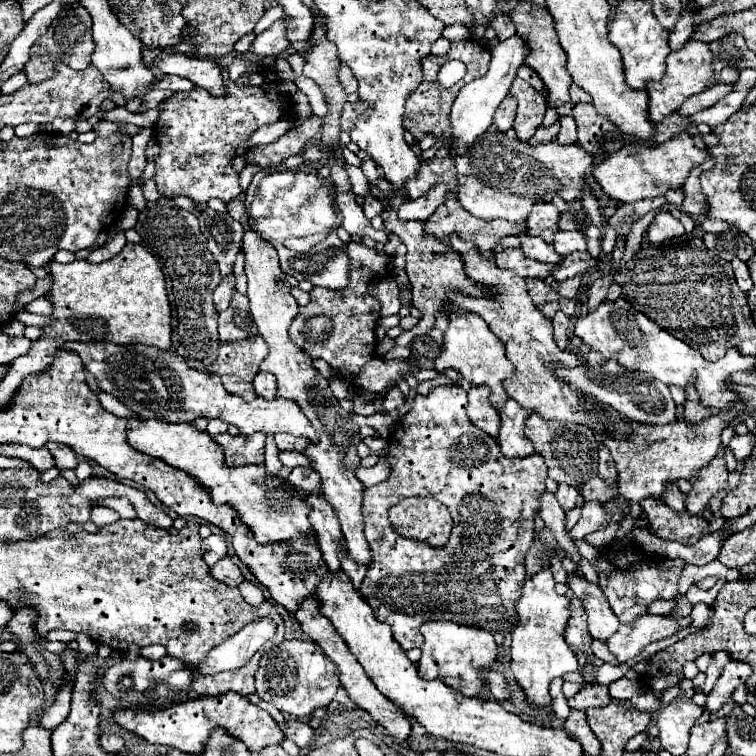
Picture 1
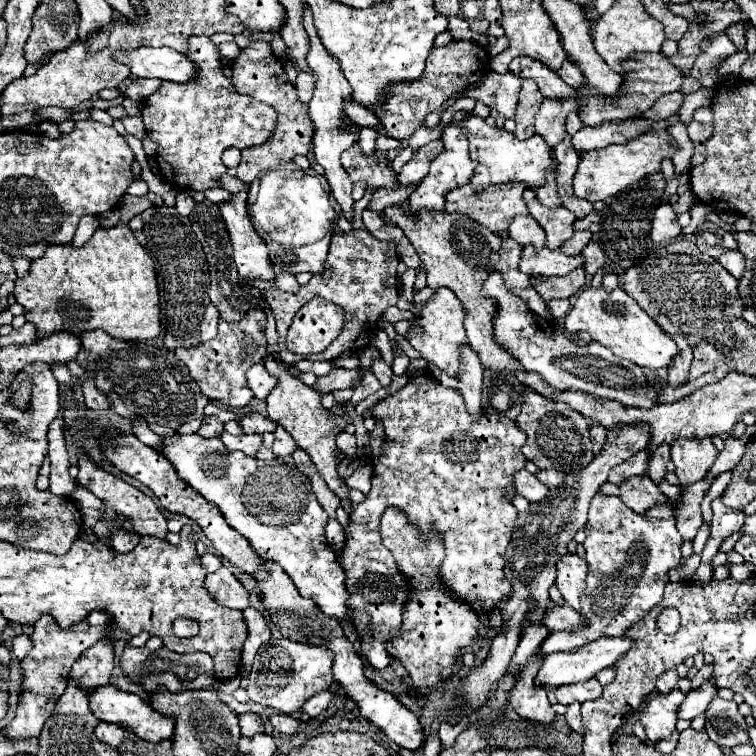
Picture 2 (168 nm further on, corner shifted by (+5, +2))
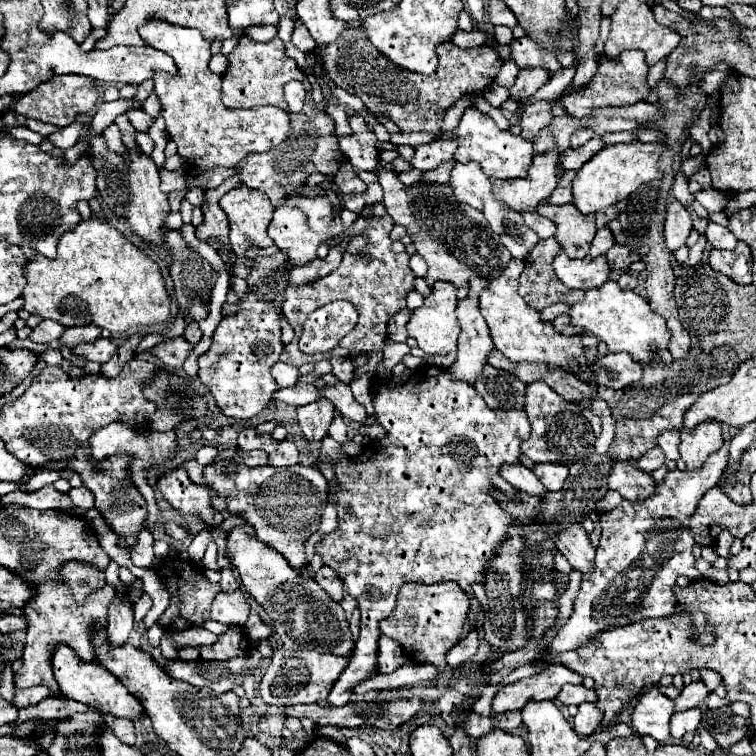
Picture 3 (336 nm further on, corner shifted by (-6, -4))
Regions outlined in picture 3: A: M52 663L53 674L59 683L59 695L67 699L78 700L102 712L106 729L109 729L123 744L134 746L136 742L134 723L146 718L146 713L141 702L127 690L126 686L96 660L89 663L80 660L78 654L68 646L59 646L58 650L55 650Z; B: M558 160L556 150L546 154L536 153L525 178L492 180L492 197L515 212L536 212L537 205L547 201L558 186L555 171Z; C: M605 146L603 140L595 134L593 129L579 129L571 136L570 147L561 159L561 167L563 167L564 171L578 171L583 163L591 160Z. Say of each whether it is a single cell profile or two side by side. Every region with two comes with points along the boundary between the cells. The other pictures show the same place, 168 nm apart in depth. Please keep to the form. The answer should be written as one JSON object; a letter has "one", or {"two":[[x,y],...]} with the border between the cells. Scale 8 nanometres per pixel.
{"A":{"two":[[104,715],[111,714],[134,722]]},"B":"one","C":{"two":[[595,136],[576,147],[569,147]]}}

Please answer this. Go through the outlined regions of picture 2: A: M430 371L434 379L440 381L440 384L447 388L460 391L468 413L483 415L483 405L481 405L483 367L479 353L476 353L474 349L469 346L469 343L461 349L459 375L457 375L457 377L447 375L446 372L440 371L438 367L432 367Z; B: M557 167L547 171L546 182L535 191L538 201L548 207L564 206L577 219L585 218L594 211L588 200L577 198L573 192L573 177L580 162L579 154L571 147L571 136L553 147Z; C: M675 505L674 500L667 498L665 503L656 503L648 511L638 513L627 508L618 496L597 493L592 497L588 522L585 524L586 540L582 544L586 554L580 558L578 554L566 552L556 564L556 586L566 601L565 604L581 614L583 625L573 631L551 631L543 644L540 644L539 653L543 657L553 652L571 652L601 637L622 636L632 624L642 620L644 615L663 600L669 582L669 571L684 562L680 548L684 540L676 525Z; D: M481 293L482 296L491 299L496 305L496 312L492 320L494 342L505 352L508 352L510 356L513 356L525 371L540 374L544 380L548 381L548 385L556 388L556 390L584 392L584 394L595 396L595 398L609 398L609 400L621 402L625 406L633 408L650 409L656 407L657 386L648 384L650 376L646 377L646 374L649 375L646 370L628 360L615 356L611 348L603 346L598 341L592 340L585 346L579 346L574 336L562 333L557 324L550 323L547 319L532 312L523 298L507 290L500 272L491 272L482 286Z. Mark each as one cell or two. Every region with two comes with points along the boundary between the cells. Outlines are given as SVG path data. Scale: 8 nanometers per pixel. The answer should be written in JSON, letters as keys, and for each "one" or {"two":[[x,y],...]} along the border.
{"A":"one","B":{"two":[[554,169],[556,193],[561,204]]},"C":{"two":[[584,557],[587,571],[583,594],[580,598],[580,612]]},"D":"one"}

